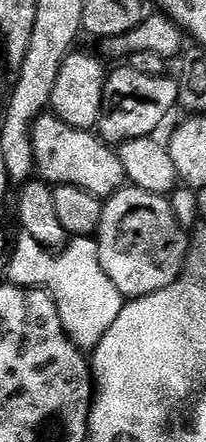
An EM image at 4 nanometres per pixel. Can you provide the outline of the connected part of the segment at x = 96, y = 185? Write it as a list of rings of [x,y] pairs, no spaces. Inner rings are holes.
[[[48,111],[37,120],[31,132],[38,176],[52,186],[81,187],[94,197],[106,199],[124,188],[127,176],[118,152],[102,137],[86,129],[74,129]]]

